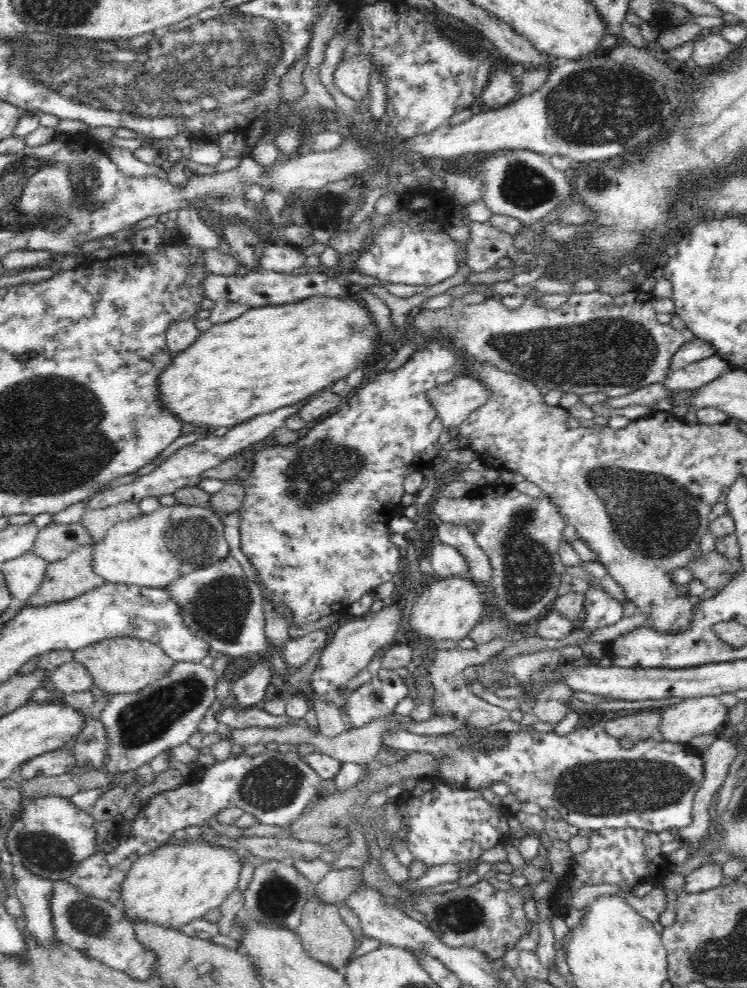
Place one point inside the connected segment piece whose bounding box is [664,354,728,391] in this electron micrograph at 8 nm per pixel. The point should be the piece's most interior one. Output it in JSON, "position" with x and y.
{"position":[691,377]}

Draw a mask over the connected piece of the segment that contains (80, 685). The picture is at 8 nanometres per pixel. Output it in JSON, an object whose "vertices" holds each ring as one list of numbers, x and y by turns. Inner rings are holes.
{"vertices":[[74,660,58,666,51,672,49,678,60,695,90,690,90,687,94,685,90,672]]}

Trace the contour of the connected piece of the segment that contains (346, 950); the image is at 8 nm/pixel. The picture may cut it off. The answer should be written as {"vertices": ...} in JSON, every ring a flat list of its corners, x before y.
{"vertices":[[316,895,304,906,301,926,295,930,302,941,306,952,318,962,329,965,335,970,345,966,350,961,350,956,355,952,358,940,355,940,352,930,346,926,339,914,338,906,321,902]]}

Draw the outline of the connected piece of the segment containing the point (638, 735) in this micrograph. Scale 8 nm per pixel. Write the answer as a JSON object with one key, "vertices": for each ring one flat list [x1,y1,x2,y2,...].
{"vertices":[[632,712,631,715,610,718,609,721,602,721,606,734,619,738,630,738,634,743,638,740,646,740,658,737,658,726,662,720,660,712]]}

